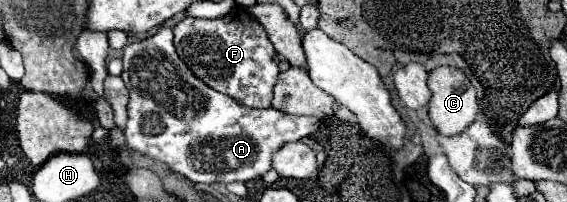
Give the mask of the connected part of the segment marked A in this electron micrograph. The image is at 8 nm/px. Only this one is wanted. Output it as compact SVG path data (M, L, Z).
M162 25L158 33L148 39L134 41L124 47L124 71L122 79L130 89L130 109L128 125L124 129L126 147L134 149L146 157L166 163L172 171L188 177L192 183L246 183L250 179L262 177L272 169L272 155L290 141L300 141L302 137L318 129L316 117L296 117L280 109L250 109L238 99L218 93L200 81L188 65L178 57L172 43L172 27Z

